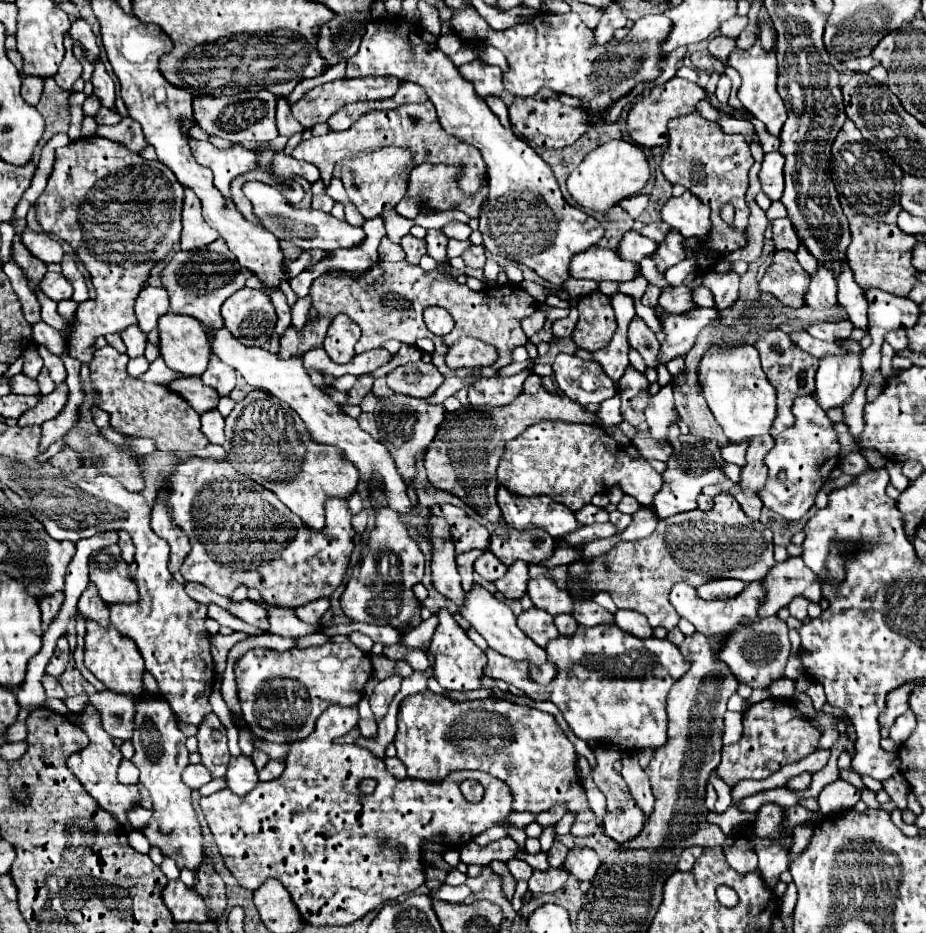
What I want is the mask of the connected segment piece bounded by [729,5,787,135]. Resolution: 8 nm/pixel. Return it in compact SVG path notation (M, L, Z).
M761 5L759 9L759 21L757 21L757 39L749 49L735 49L729 55L729 65L733 69L739 71L741 75L741 87L737 91L739 101L743 103L743 107L747 107L759 121L765 123L767 131L773 135L779 135L785 119L787 119L787 107L785 101L781 99L779 91L777 91L777 47L773 47L771 51L765 51L759 39L759 33L763 29L763 25L773 25L769 13L765 13L765 5Z

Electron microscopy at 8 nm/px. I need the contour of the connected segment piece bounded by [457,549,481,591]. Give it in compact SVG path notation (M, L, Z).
M471 549L457 555L457 571L461 575L461 585L469 591L473 587L473 561L481 555L481 549Z

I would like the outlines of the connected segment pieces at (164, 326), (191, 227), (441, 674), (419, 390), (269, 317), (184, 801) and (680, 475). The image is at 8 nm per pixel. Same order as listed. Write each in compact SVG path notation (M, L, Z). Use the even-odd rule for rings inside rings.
M165 313L159 323L159 353L167 367L187 377L201 375L209 361L209 341L201 321L189 315Z
M185 189L183 199L183 233L181 233L181 249L193 251L199 247L207 247L219 237L215 229L211 229L201 215L201 201L191 189Z
M441 609L435 613L439 619L439 625L433 633L429 653L433 653L435 663L433 663L433 677L439 681L449 691L469 691L469 689L479 689L479 677L483 673L483 667L487 665L485 653L469 639L467 631L455 621L455 617L447 611Z
M421 361L399 365L387 373L385 379L395 393L411 397L429 397L443 383L443 375L437 371L437 367L425 365Z
M243 287L221 307L225 329L245 347L265 347L275 329L275 309L267 293Z
M143 693L135 699L135 731L131 743L135 747L133 763L141 771L139 781L149 789L153 801L153 817L143 827L145 837L151 845L157 845L163 855L175 859L177 867L197 869L203 859L203 837L197 821L197 813L191 805L191 789L181 781L183 769L189 765L189 751L185 747L185 735L177 727L175 713L169 709L169 703L161 695ZM157 753L157 757L153 755Z
M679 435L677 439L669 439L675 453L667 461L667 471L663 473L663 489L657 493L653 505L659 519L671 517L675 513L697 509L697 497L707 487L707 483L721 483L725 481L725 475L721 471L721 453L719 445L715 441L707 441L695 435Z

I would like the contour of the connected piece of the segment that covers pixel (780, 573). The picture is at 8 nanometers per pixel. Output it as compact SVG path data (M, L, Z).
M789 557L785 563L777 563L765 577L767 597L759 609L761 617L775 615L795 595L803 595L811 601L819 601L821 579L801 561L801 557Z

